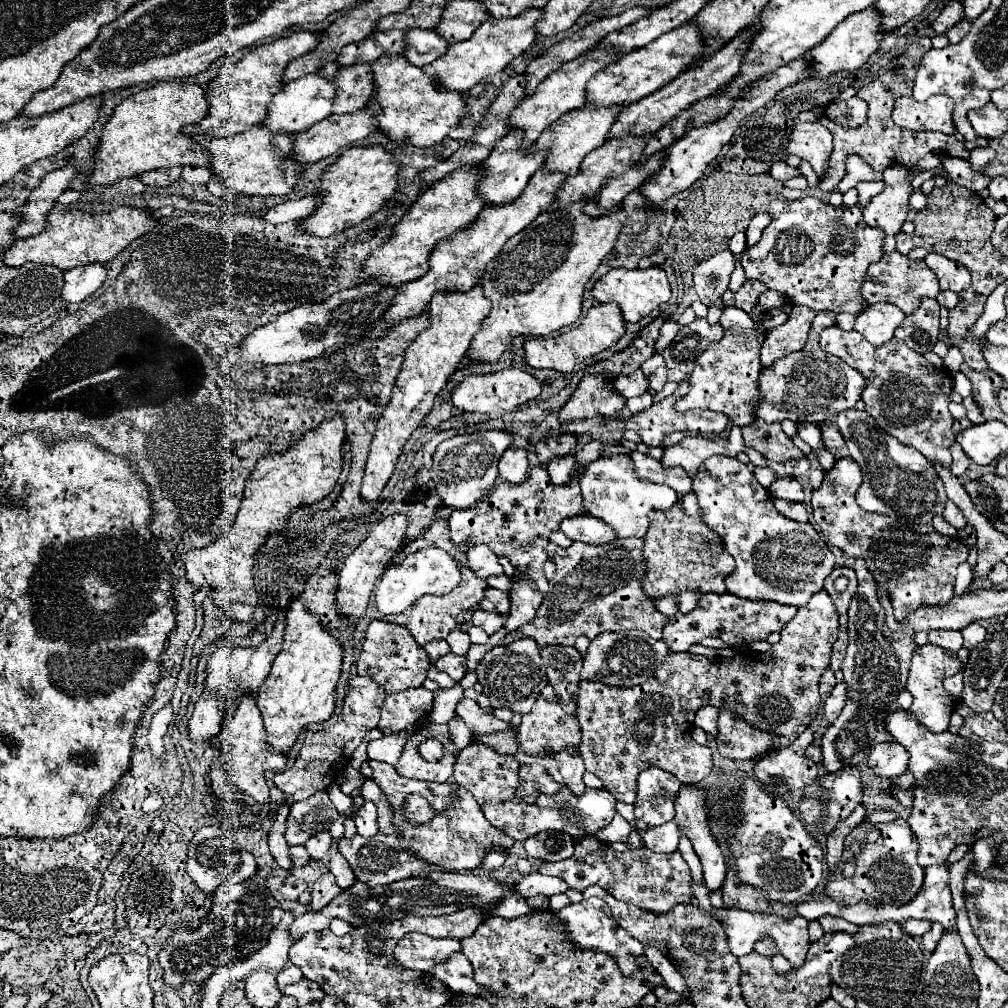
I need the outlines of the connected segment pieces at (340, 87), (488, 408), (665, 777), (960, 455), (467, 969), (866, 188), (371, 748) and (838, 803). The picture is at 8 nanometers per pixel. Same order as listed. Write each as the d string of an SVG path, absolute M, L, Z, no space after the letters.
M360 63L360 65L338 69L334 77L334 87L336 87L336 99L334 99L332 115L354 113L366 107L366 103L372 97L370 65Z
M508 367L504 371L492 375L470 375L452 393L452 403L462 411L480 411L480 413L494 413L494 411L514 411L516 407L536 399L540 395L540 383L534 375Z
M650 767L638 777L638 795L634 803L636 827L652 829L674 819L674 799L680 791L680 781L668 771Z
M954 441L954 443L952 443L952 465L950 465L950 471L952 471L956 477L960 477L960 475L968 469L968 465L970 465L970 459L964 455L962 447Z
M456 951L452 953L446 963L434 965L428 971L438 981L444 981L452 993L464 993L464 995L480 995L482 987L472 979L472 965L464 957L464 953Z
M864 181L862 183L862 197L858 197L858 205L866 207L874 195L878 195L884 189L884 181Z
M386 735L382 739L370 741L368 743L368 759L384 761L384 763L394 765L402 755L404 743L406 743L406 739L392 739L392 735Z
M850 765L842 767L834 775L826 775L822 779L822 793L828 799L828 817L824 821L824 831L832 833L832 827L840 823L840 819L848 817L854 811L854 807L862 803L860 771L854 765Z

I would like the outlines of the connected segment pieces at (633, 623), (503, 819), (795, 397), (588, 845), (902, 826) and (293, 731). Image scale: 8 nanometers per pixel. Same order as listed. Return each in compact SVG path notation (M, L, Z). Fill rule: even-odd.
M616 539L604 545L584 545L574 541L568 549L548 541L548 559L554 561L556 571L550 579L550 591L544 595L536 617L518 629L520 635L532 637L540 647L546 645L574 645L574 639L584 635L590 641L600 633L616 633L640 629L652 639L660 639L664 615L656 611L652 599L644 599L640 591L642 579L642 539Z
M470 743L464 751L460 751L454 765L454 781L474 795L486 819L494 827L516 841L526 841L540 831L564 831L572 837L586 833L594 835L598 829L610 825L616 815L616 799L606 789L586 789L580 797L576 797L570 793L568 787L562 785L560 795L540 795L538 803L534 805L520 803L520 799L516 799L514 795L518 787L514 755L500 755L484 743Z
M832 311L816 313L804 349L788 357L782 357L774 361L770 367L762 369L760 373L762 401L760 407L756 407L758 419L766 423L782 423L784 419L790 419L794 423L802 423L802 421L822 423L834 419L840 411L852 409L856 405L860 393L864 391L862 375L854 371L850 365L846 365L842 359L838 359L836 355L830 355L824 349L820 349L818 345L822 329L834 323L836 323L836 313Z
M586 837L580 845L576 845L574 855L570 859L558 863L540 863L538 873L560 877L568 883L568 887L576 891L584 891L590 885L600 885L618 901L636 905L652 913L670 911L676 903L690 903L692 899L690 869L678 851L664 855L640 847L618 853L608 843L602 843L596 837Z
M896 819L892 823L878 823L878 829L882 833L880 839L876 843L866 843L866 833L872 827L874 823L862 823L860 827L852 829L852 833L846 837L844 855L842 855L844 863L852 859L850 843L856 839L864 843L862 853L856 857L856 875L852 879L844 879L840 865L836 865L836 869L828 875L826 881L826 895L842 901L844 905L856 905L860 901L866 901L870 905L888 905L888 903L906 905L918 895L924 883L924 869L916 861L916 853L918 853L916 835L908 827L906 819Z
M300 599L290 601L286 611L282 651L276 655L270 675L256 697L270 751L286 755L296 743L296 737L308 725L330 719L334 713L334 689L342 671L342 651L344 647L338 643L338 639L330 637L322 623L312 617L312 613L306 613L306 607L300 603Z

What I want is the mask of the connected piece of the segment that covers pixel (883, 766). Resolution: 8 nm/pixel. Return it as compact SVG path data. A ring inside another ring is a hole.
M888 741L888 743L878 743L870 749L868 765L878 775L894 779L908 769L908 759L910 759L910 753L900 743Z

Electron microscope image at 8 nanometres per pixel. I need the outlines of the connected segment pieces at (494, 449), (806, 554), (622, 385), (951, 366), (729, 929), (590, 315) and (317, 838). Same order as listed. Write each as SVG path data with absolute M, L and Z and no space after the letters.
M478 431L470 435L456 435L452 439L446 439L438 445L434 453L434 465L432 465L432 479L440 491L440 499L444 499L444 505L454 509L466 509L476 503L480 503L492 489L494 479L498 475L492 475L496 471L498 461L502 453L512 447L514 435L508 431Z
M710 457L702 463L698 475L692 481L692 491L696 495L698 507L702 511L702 521L716 529L716 533L724 541L724 549L734 557L736 571L726 579L728 593L744 599L764 599L764 601L776 601L784 605L802 607L808 603L808 599L822 589L824 579L834 569L834 555L824 543L824 539L816 533L816 529L810 523L796 523L792 519L786 519L774 509L772 495L768 489L764 489L752 471L742 465L738 459L728 457Z
M636 371L636 373L632 373L632 375L620 375L620 379L614 379L614 381L612 381L612 389L614 389L620 397L630 399L630 397L636 397L636 395L646 393L648 381L644 379L644 373L642 373L642 371Z
M950 347L948 349L948 355L944 357L944 367L954 375L954 373L958 373L960 371L960 365L962 365L962 355L960 355L960 349L958 347Z
M692 879L692 893L698 901L698 907L708 911L708 913L714 913L716 919L722 923L724 931L726 931L726 937L728 937L728 949L732 951L732 955L736 957L742 957L753 951L753 946L760 937L770 937L776 941L778 945L778 951L792 963L792 967L800 967L804 965L804 959L806 959L806 951L810 947L810 941L808 941L808 921L804 917L792 917L792 919L782 919L778 915L764 915L764 913L750 913L750 911L740 911L740 909L718 909L714 911L712 905L710 905L710 899L708 899L708 889L700 883L696 883Z
M598 303L598 305L588 309L580 327L570 329L570 331L554 337L554 339L540 337L540 339L526 341L526 345L524 345L526 361L534 369L556 369L556 371L562 371L562 373L570 373L584 359L588 359L596 353L602 353L608 347L612 347L614 343L618 343L620 337L624 335L624 329L626 329L624 327L624 317L622 317L622 311L620 311L618 305L616 303Z
M330 831L316 833L312 839L308 839L308 843L304 843L304 847L306 847L308 853L312 855L312 859L322 859L322 857L330 851L330 845L332 845Z

